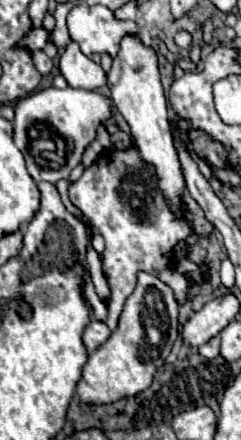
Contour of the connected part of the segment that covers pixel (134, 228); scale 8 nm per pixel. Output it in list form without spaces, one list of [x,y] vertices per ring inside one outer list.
[[[136,146],[102,152],[68,188],[68,194],[72,204],[92,220],[106,240],[102,266],[112,288],[106,324],[110,330],[116,330],[122,306],[136,288],[138,272],[150,272],[156,276],[160,270],[170,268],[174,246],[190,234],[192,224],[170,210],[158,186],[156,168],[140,158]]]

